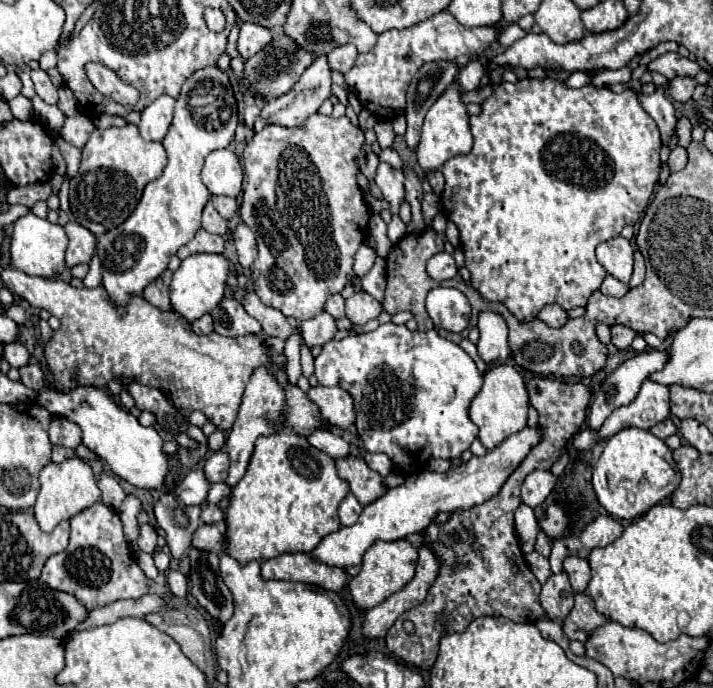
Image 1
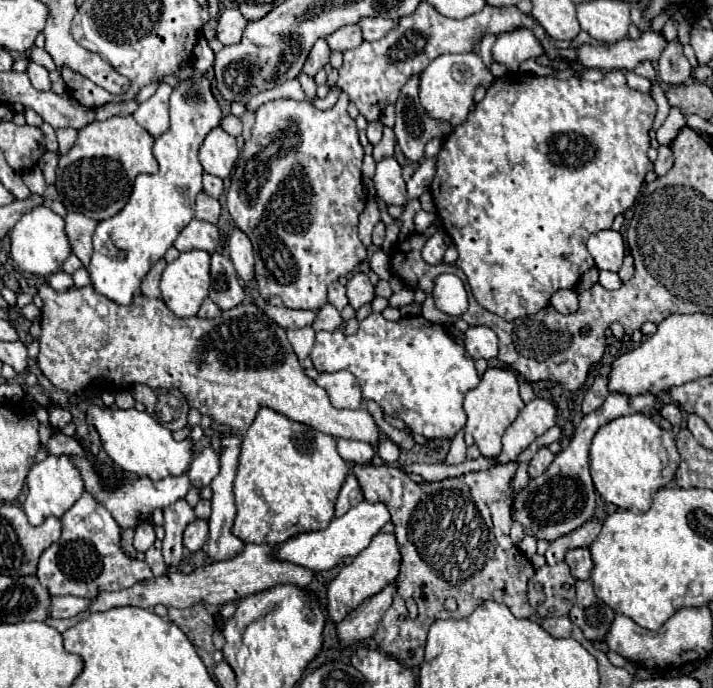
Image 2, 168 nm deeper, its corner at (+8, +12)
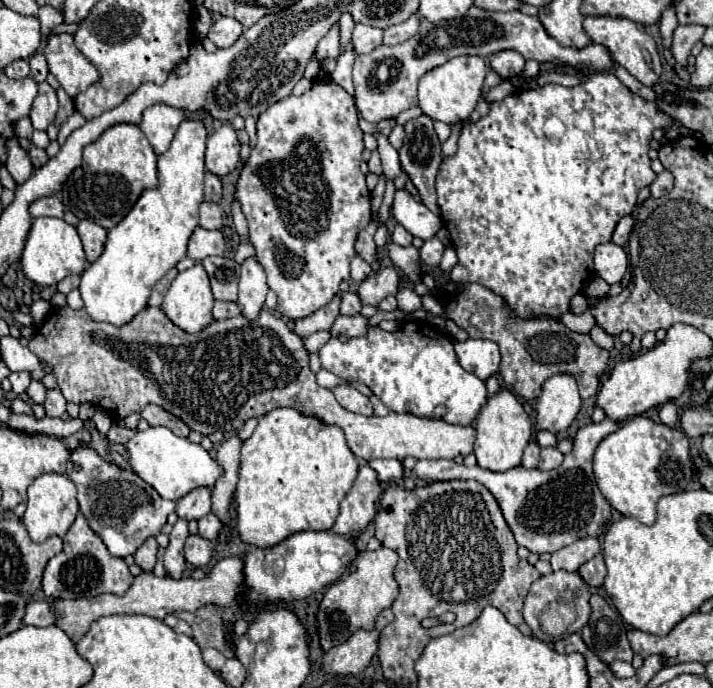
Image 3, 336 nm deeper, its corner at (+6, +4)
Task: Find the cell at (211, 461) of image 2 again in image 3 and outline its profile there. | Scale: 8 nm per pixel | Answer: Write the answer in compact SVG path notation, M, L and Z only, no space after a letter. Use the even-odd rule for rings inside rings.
M201 486L191 490L189 494L185 494L179 502L177 502L177 516L185 518L185 520L199 520L201 516L205 516L207 512L211 512L211 490L209 486Z

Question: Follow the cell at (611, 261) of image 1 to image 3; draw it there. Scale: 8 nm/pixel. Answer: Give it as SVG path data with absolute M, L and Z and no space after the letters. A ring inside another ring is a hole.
M605 242L595 248L595 272L605 282L609 284L621 282L621 278L627 272L627 266L629 266L627 254L621 246L613 242Z

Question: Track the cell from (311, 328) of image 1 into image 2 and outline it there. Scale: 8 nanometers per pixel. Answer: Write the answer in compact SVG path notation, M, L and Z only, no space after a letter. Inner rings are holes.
M325 304L325 306L319 310L319 316L317 316L313 328L315 328L317 332L319 332L319 330L333 332L333 330L337 330L341 324L343 324L341 312L339 312L337 308L333 308L333 304Z

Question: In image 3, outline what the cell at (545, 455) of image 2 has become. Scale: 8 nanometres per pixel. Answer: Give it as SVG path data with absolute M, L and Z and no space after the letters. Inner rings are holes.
M543 448L541 456L539 456L537 468L543 470L543 472L549 472L549 470L559 468L561 462L563 462L563 454L557 448Z

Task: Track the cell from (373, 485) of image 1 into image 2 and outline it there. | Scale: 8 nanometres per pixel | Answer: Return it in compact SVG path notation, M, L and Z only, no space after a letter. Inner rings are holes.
M507 462L503 466L495 466L485 472L471 472L463 474L457 478L445 478L439 482L423 482L417 484L413 482L401 468L395 466L375 466L375 464L365 464L365 466L355 466L353 472L363 488L365 500L367 502L383 502L389 508L391 522L395 524L395 538L397 546L401 552L401 570L399 576L395 578L395 594L393 594L393 604L385 612L383 620L379 622L375 642L381 652L391 654L395 660L401 660L407 668L421 666L423 664L423 652L425 652L425 638L427 630L435 620L445 620L445 618L467 618L479 604L485 600L495 600L505 604L515 618L533 618L535 610L527 602L527 580L535 574L535 568L531 566L529 558L515 548L515 544L509 538L509 528L513 524L511 518L511 478L515 476L517 464ZM411 510L413 510L413 536L409 536L409 524L411 524ZM447 596L453 596L457 600L457 610L455 612L445 612L443 600ZM413 598L417 604L417 618L409 618L407 610L407 600Z

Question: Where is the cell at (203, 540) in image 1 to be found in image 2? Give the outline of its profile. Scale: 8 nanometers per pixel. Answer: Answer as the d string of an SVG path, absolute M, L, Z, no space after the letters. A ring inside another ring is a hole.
M195 520L191 522L187 528L185 528L185 534L183 534L183 544L189 552L197 552L205 546L209 538L209 526L205 520Z

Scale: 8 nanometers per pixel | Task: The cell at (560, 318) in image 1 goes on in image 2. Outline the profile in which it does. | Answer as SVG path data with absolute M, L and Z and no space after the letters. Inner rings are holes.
M557 290L551 298L551 306L561 314L571 314L579 308L579 300L575 290Z

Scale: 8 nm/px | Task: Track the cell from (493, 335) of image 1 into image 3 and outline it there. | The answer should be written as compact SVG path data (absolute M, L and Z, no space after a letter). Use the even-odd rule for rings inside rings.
M467 338L463 342L455 342L455 352L459 356L459 364L481 380L487 380L499 370L499 346L491 340Z

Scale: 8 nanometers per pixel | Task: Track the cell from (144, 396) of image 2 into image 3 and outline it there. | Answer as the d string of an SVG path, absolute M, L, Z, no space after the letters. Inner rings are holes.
M149 404L149 406L145 406L143 410L141 410L141 416L149 422L149 426L165 426L165 428L169 428L171 432L175 432L177 436L189 436L189 426L181 420L181 418L177 418L177 416L173 416L171 412L167 412L165 408L161 408L161 406L157 406L157 404Z

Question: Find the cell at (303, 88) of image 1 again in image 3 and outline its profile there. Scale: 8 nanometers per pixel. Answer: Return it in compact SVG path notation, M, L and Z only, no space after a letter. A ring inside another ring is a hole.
M339 26L331 28L331 32L319 42L317 52L315 52L315 60L321 62L325 58L337 58L339 56Z

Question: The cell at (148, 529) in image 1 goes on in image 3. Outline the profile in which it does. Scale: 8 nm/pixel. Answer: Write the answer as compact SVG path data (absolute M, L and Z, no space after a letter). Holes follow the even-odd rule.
M153 536L147 538L147 540L139 546L139 550L135 552L135 562L137 562L143 570L151 572L153 566L155 566L155 560L157 560L157 550L159 550L157 540L155 540Z

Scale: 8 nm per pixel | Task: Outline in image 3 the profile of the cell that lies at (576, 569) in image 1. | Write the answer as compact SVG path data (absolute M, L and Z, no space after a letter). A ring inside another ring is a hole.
M597 554L593 556L591 560L587 560L579 570L579 576L585 580L587 586L593 586L593 588L599 588L603 584L603 578L605 578L605 564L603 564L603 554Z

